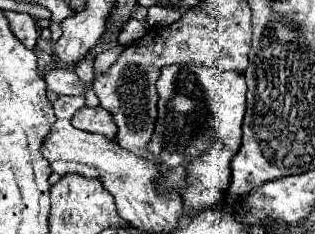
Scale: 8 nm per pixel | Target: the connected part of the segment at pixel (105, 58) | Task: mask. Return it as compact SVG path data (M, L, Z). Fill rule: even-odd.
M118 45L116 49L110 49L110 51L100 53L100 55L96 57L96 61L94 61L94 71L96 71L96 73L106 71L106 67L110 67L110 65L114 63L114 59L120 55L120 51L122 51L122 49L124 49L124 45Z

